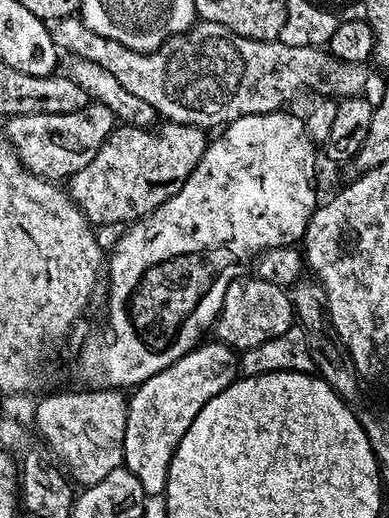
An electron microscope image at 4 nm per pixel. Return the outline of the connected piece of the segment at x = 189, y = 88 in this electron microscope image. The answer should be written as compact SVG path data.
M79 16L58 19L50 26L57 51L85 58L110 72L118 84L141 100L146 100L161 119L187 126L223 127L251 114L268 114L287 107L287 102L303 90L317 90L320 96L355 98L368 86L368 66L343 62L327 49L290 48L279 40L250 40L230 32L222 24L197 21L187 34L176 34L156 50L143 54L118 44L106 36L90 32Z

